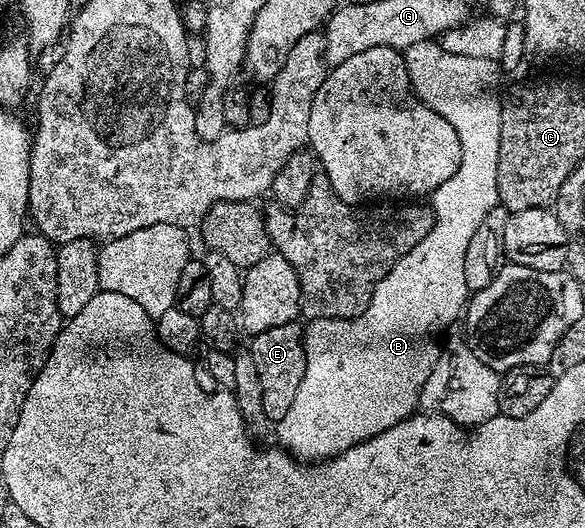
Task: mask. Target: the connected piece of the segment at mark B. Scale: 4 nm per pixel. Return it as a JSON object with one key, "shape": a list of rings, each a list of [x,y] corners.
{"shape":[[[419,40],[419,44],[411,44],[403,53],[405,67],[409,73],[409,83],[412,84],[418,98],[421,98],[432,110],[439,112],[439,116],[443,116],[443,120],[447,120],[447,124],[451,124],[451,128],[455,128],[455,132],[459,136],[461,163],[455,172],[455,176],[451,176],[451,180],[439,184],[439,188],[433,191],[431,195],[431,209],[433,212],[431,232],[423,240],[419,240],[419,244],[415,244],[415,248],[411,248],[411,252],[407,256],[400,258],[391,268],[391,272],[387,272],[387,276],[383,280],[379,280],[368,308],[357,318],[314,318],[308,323],[309,330],[307,326],[307,333],[305,334],[305,355],[307,356],[309,368],[303,376],[303,384],[299,384],[299,392],[295,392],[295,404],[287,412],[287,416],[283,416],[283,420],[276,423],[275,438],[281,441],[278,443],[288,450],[294,458],[304,460],[309,464],[317,464],[322,460],[333,458],[336,454],[343,453],[347,448],[351,448],[365,440],[371,440],[375,436],[379,436],[381,432],[387,432],[387,428],[399,424],[404,418],[408,418],[410,414],[418,409],[421,400],[421,383],[431,376],[431,372],[437,363],[437,357],[442,352],[439,338],[437,342],[437,333],[445,329],[445,331],[448,331],[450,329],[448,326],[456,318],[458,321],[462,317],[467,306],[467,291],[463,280],[463,256],[467,256],[467,244],[471,244],[471,236],[475,236],[475,228],[479,228],[483,216],[487,216],[487,212],[491,212],[491,208],[495,208],[499,204],[497,200],[497,169],[499,168],[499,132],[501,131],[501,103],[503,98],[500,93],[497,95],[498,71],[495,69],[494,63],[487,59],[455,56],[454,53],[447,52],[446,49],[441,47],[437,40]]]}

